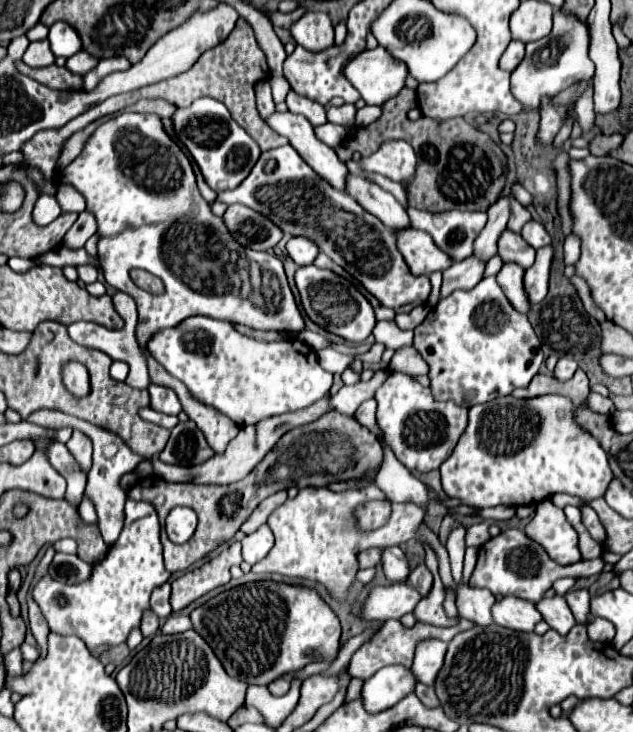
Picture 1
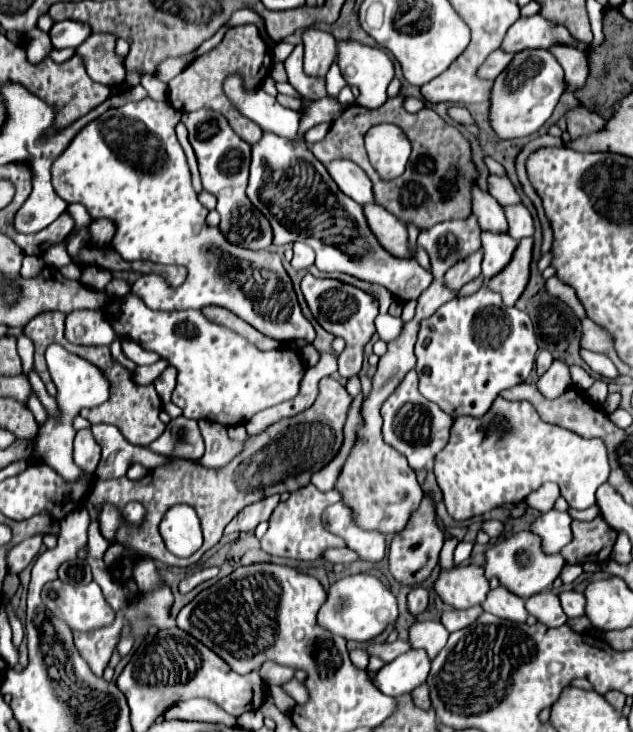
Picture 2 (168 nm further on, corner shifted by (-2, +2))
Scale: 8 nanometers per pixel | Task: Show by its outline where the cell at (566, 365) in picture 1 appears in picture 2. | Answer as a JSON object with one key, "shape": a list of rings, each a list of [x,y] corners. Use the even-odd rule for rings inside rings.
{"shape":[[[554,361],[552,367],[538,379],[536,387],[548,399],[556,399],[556,397],[560,397],[560,393],[566,393],[568,389],[572,389],[568,365],[562,361]]]}

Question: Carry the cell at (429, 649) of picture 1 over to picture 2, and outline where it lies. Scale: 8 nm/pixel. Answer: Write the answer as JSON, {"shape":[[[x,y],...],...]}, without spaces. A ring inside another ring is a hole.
{"shape":[[[416,621],[408,631],[408,643],[414,649],[426,649],[428,657],[434,659],[448,641],[448,631],[440,621]]]}

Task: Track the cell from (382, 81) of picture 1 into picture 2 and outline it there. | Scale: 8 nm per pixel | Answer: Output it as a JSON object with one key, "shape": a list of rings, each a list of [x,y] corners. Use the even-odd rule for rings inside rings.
{"shape":[[[344,39],[338,43],[338,67],[340,67],[346,83],[350,83],[352,87],[358,87],[358,91],[360,91],[360,95],[356,99],[358,105],[364,105],[368,109],[376,109],[376,107],[384,105],[384,101],[388,99],[386,87],[394,79],[394,65],[382,49],[362,45],[354,39]]]}

